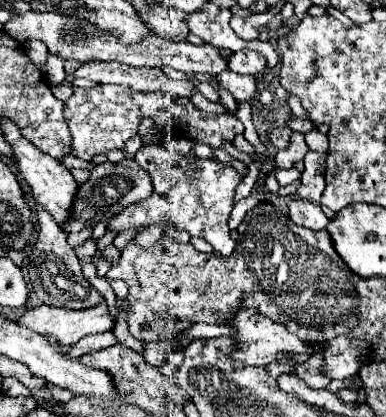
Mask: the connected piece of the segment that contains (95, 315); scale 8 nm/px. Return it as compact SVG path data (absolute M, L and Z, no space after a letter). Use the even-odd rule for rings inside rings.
M107 303L85 311L41 305L25 311L17 323L33 329L39 335L53 335L59 345L75 345L87 335L113 329L113 319L107 311Z

